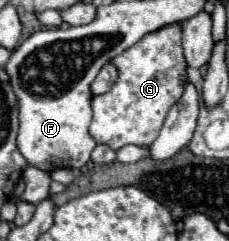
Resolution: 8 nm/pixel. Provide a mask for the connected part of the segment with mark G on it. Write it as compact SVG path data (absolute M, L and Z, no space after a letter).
M167 25L155 33L145 35L139 43L123 51L113 59L115 67L119 69L119 79L113 85L111 91L105 95L93 97L93 121L89 127L89 133L97 143L109 145L113 151L121 149L123 145L151 145L163 125L163 119L173 103L179 101L183 93L183 85L187 79L187 63L183 57L183 47L181 47L181 25Z

